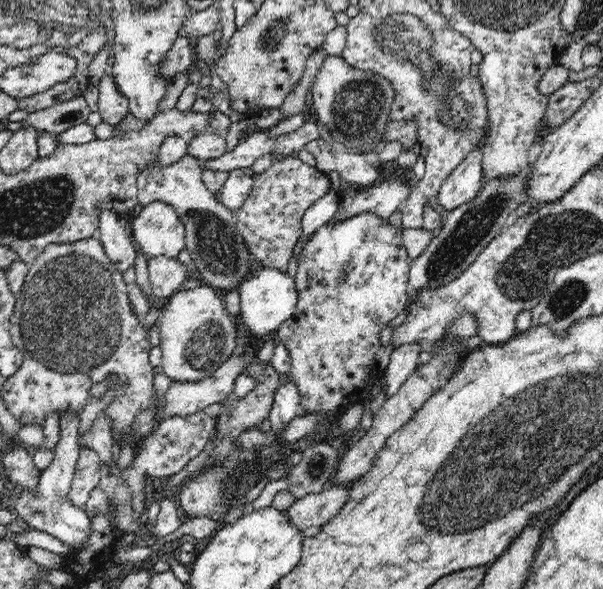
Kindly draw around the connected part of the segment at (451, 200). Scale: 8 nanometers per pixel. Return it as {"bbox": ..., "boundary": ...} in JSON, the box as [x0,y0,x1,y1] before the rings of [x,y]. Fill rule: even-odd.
{"bbox":[437,145,484,211],"boundary":[[[481,145],[447,176],[439,188],[437,199],[440,210],[453,211],[465,205],[481,191],[484,183],[481,165]]]}

